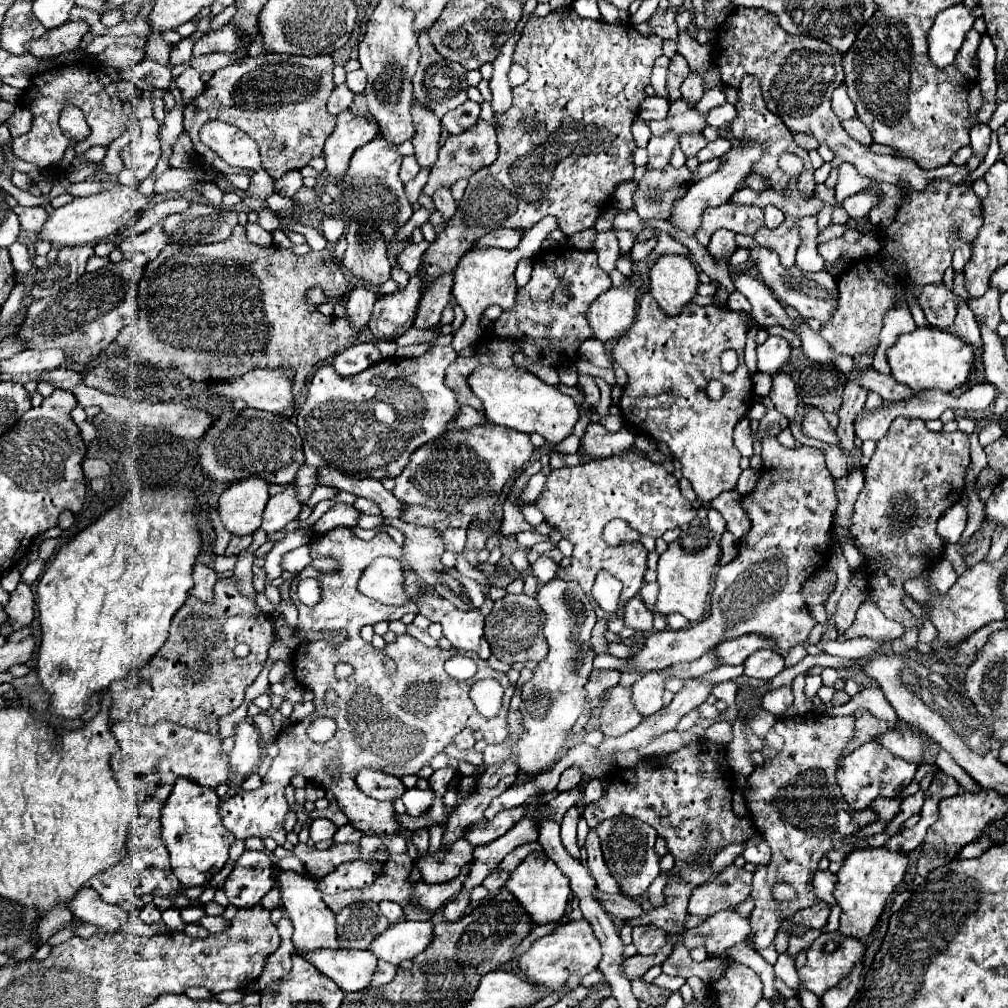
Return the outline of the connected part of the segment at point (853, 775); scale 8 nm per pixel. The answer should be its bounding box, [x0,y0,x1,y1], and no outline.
[836,741,918,811]

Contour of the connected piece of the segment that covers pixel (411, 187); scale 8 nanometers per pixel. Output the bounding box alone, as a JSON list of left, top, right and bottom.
[404,169,429,204]

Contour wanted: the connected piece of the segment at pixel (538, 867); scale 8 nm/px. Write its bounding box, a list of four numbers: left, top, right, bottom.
[506,853,570,925]

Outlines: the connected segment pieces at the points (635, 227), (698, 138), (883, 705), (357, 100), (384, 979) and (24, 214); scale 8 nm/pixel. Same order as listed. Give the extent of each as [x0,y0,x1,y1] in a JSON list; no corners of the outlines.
[[614,211,642,235],[680,133,706,155],[826,684,898,721],[350,95,372,117],[370,961,396,987],[14,205,48,233]]

